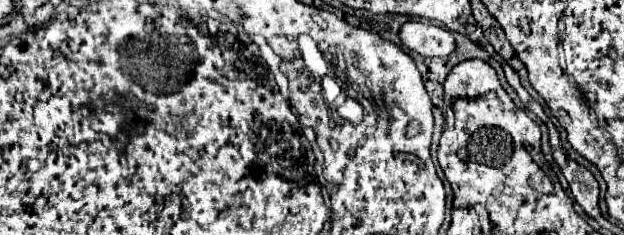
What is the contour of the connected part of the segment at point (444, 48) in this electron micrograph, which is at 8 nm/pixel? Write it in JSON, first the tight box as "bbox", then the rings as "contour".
{"bbox":[399,22,455,56],"contour":[[[405,22],[399,38],[409,50],[419,52],[421,56],[449,56],[455,50],[455,40],[449,30],[433,24]]]}

